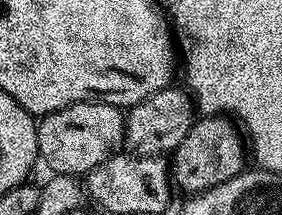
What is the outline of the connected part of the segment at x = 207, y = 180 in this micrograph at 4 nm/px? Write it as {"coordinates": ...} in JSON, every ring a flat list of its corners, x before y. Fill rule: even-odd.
{"coordinates":[[222,115,200,117,193,122,190,133,182,137,176,150,170,155,170,178,177,188,180,187,189,196,199,195,206,189,214,189,214,185,222,185,222,181,230,181,230,177,245,170,246,139,241,128,231,118]]}

